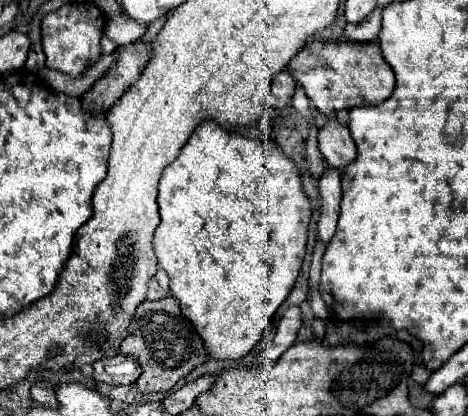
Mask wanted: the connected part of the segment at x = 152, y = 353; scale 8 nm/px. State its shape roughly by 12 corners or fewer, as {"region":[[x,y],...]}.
{"region":[[174,297],[144,301],[120,351],[140,391],[168,391],[210,357]]}

